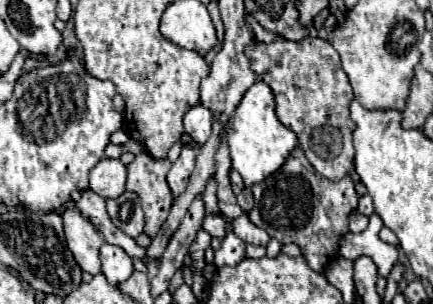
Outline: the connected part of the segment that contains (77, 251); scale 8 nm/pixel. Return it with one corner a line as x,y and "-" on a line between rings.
63,209
61,217
67,247
73,253
77,265
87,273
97,275
101,271
99,247
105,243
101,231
79,209

